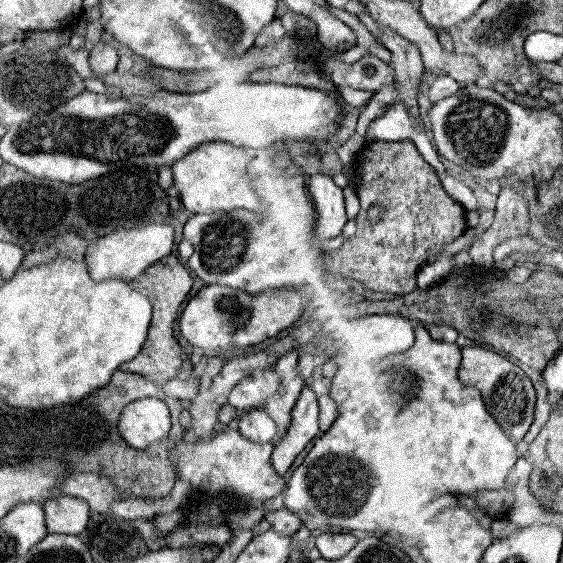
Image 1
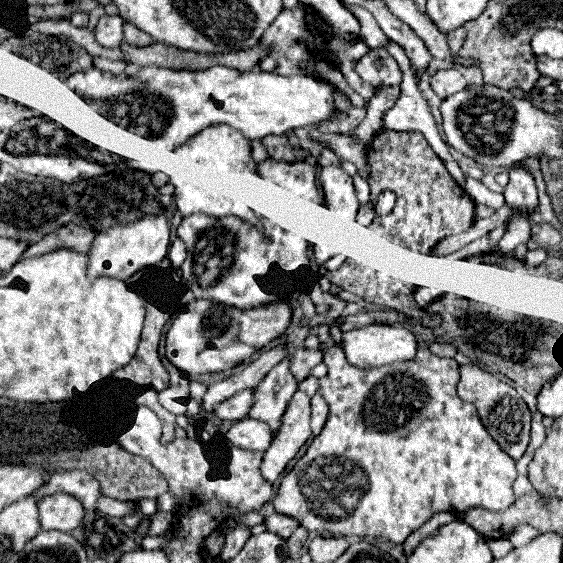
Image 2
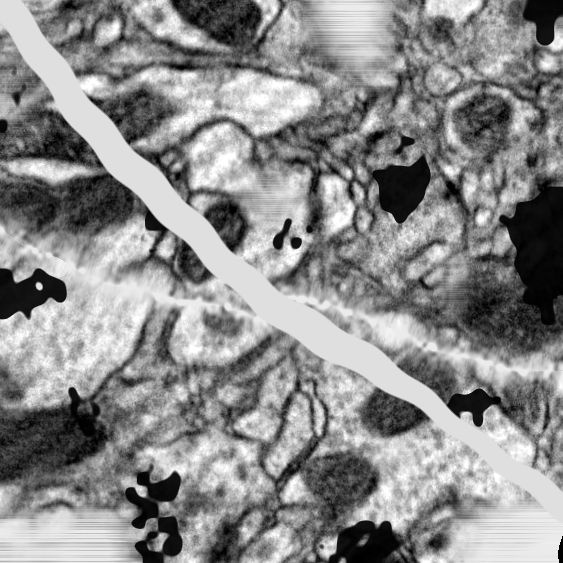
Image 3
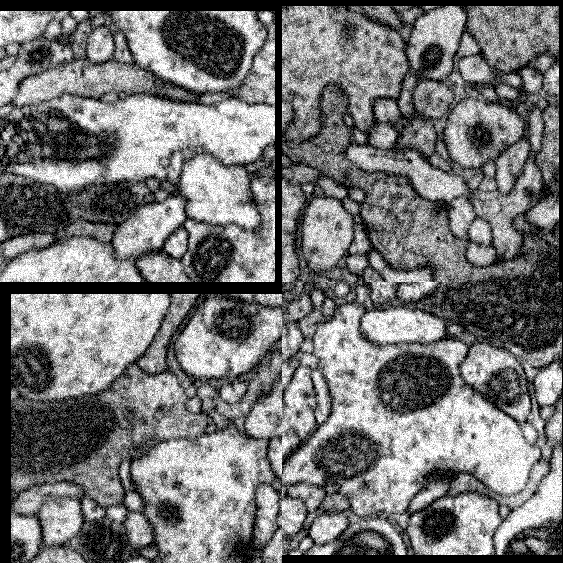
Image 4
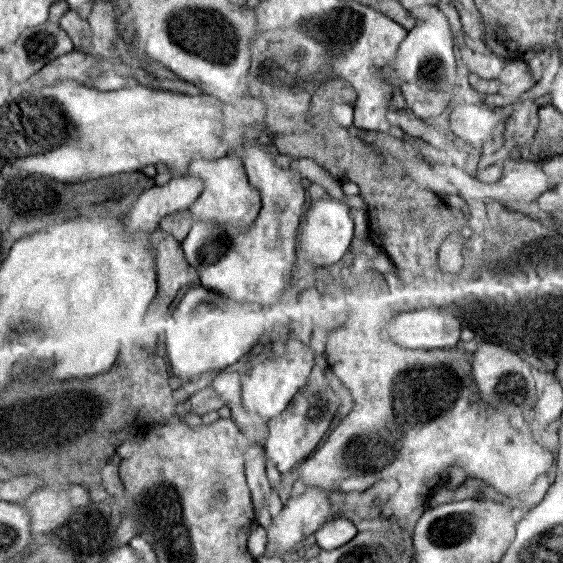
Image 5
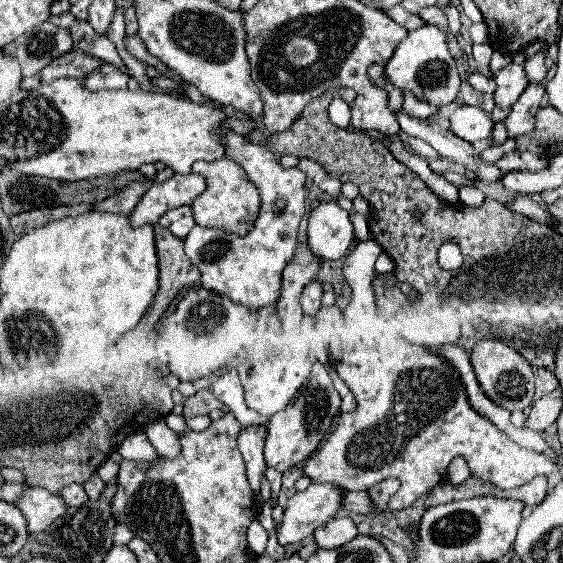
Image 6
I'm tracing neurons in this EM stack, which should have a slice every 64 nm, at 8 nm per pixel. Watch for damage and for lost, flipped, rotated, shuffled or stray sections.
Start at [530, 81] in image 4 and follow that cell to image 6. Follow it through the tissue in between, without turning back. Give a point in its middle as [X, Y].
[511, 82]

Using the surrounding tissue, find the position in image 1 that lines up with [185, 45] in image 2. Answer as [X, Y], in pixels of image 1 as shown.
[182, 67]

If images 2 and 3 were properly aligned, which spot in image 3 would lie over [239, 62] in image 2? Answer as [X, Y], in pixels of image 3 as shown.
[242, 58]

